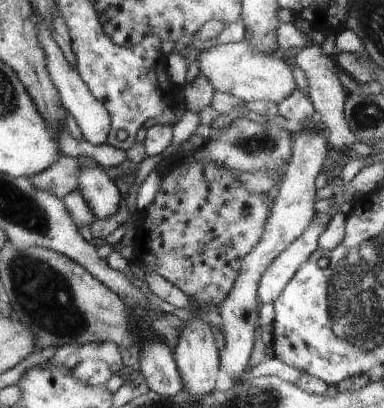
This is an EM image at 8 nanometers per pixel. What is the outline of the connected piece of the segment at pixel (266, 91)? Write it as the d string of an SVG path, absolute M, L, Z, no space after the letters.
M245 39L234 43L217 43L216 46L202 50L197 57L197 64L200 74L206 77L215 91L223 91L244 103L254 100L278 103L296 89L292 68L283 59L254 51Z

